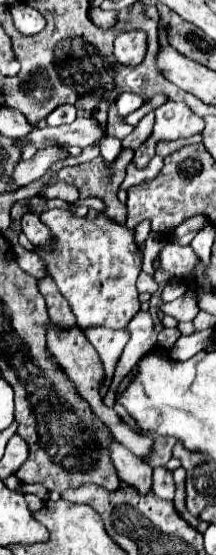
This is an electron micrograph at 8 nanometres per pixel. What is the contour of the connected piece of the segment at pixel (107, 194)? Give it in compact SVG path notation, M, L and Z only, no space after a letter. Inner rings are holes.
M124 149L120 153L120 157L116 159L114 169L112 169L114 171L112 181L108 179L108 173L106 173L108 167L102 163L102 157L96 157L88 163L62 169L56 177L52 177L50 183L66 181L66 183L72 183L78 187L82 199L86 199L86 197L102 199L106 205L106 215L110 219L118 219L118 223L124 225L126 223L126 205L120 203L114 193L116 193L118 185L122 183L122 171L126 171L126 165L132 161L132 155L134 155L132 149Z

